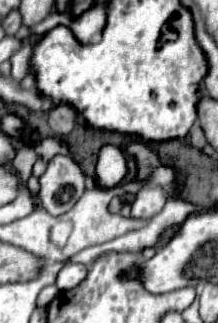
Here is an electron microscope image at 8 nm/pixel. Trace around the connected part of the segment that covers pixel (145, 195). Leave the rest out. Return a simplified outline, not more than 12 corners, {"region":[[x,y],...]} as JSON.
{"region":[[144,186],[132,202],[132,216],[150,220],[166,204],[160,186]]}

